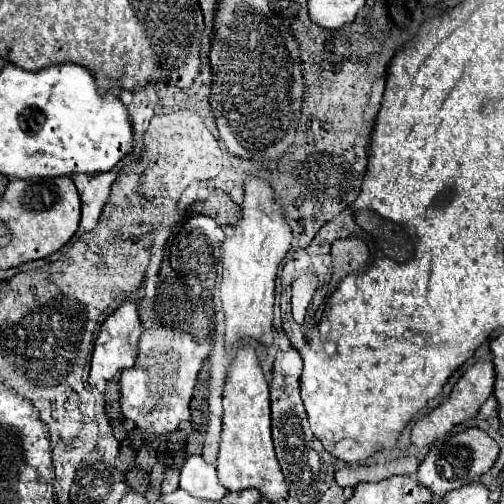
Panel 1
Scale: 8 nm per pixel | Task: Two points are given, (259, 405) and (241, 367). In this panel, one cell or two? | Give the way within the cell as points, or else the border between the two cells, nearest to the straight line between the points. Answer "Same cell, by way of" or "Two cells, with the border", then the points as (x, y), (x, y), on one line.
Same cell, by way of (265, 392)

